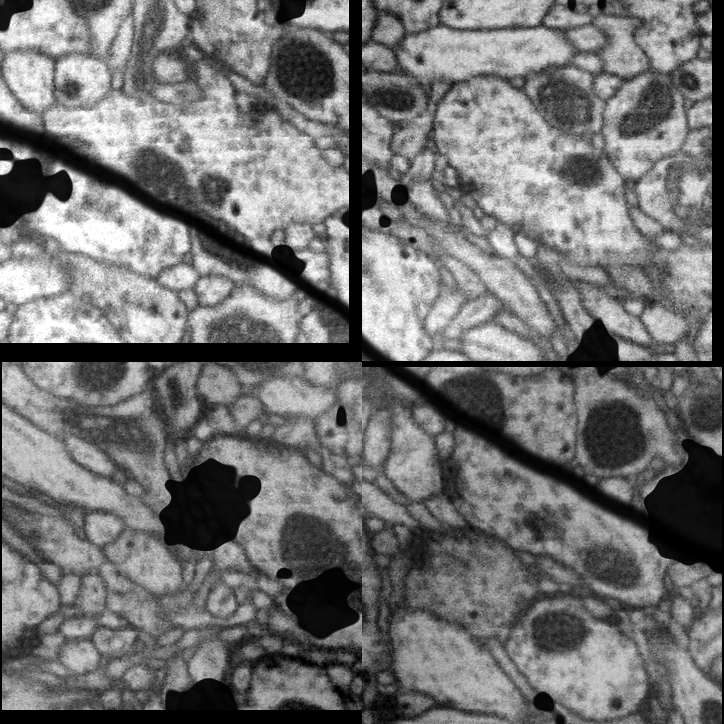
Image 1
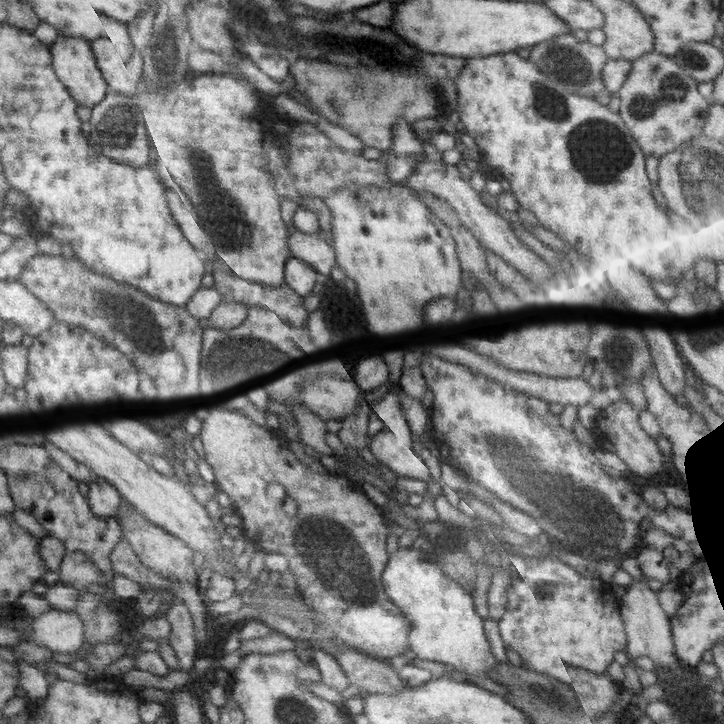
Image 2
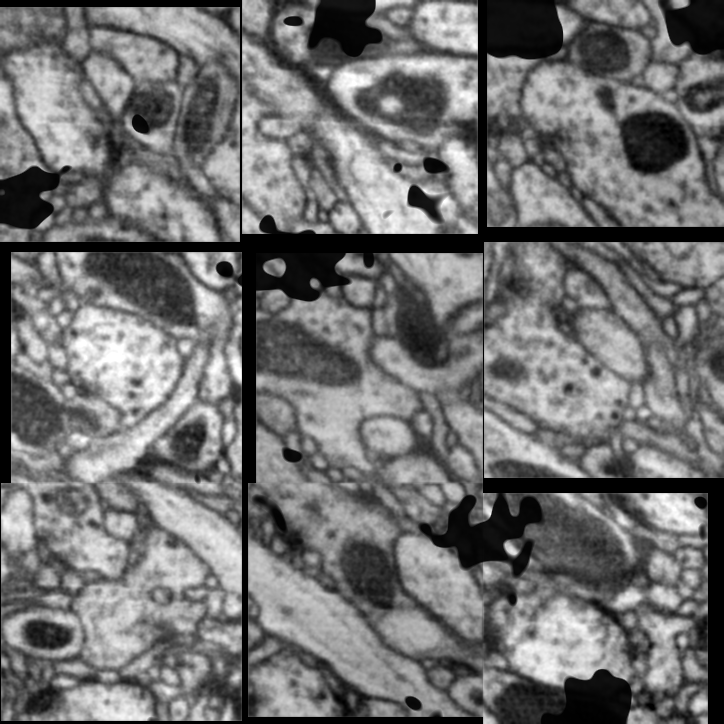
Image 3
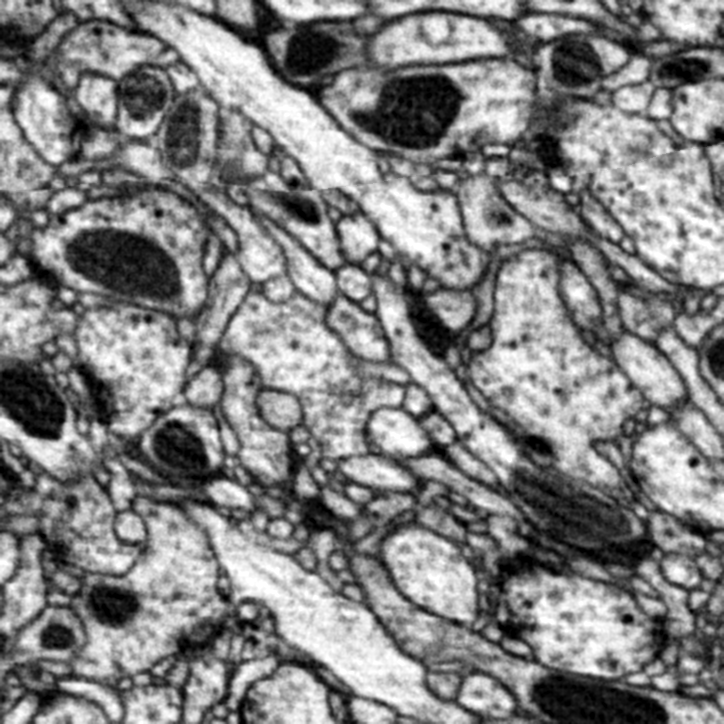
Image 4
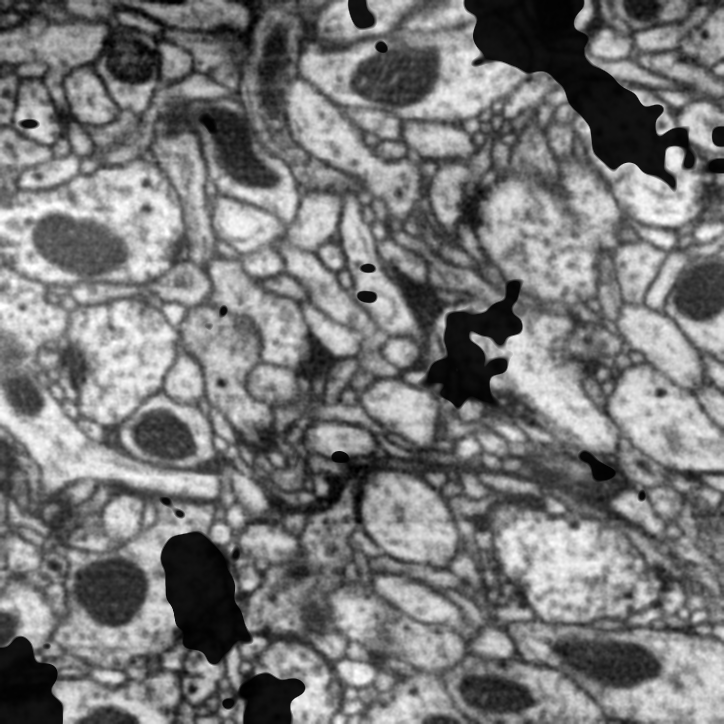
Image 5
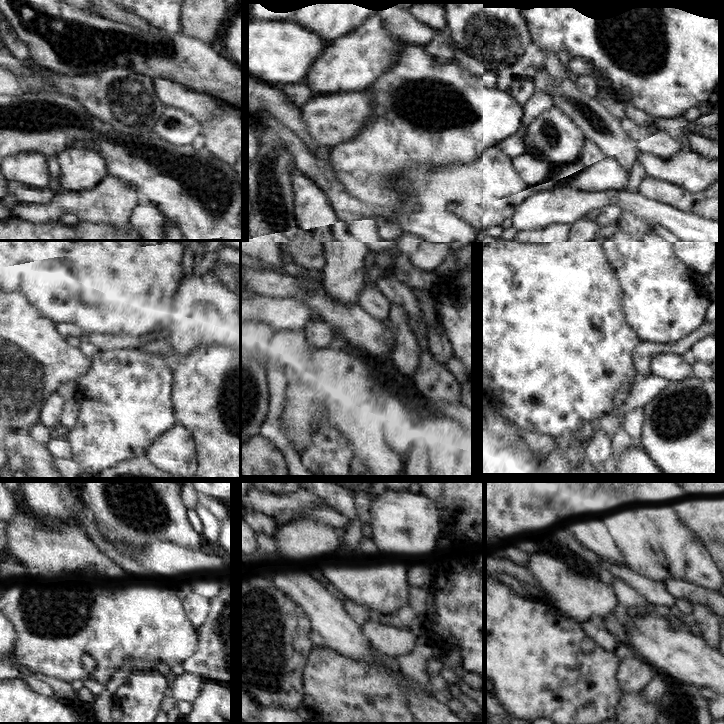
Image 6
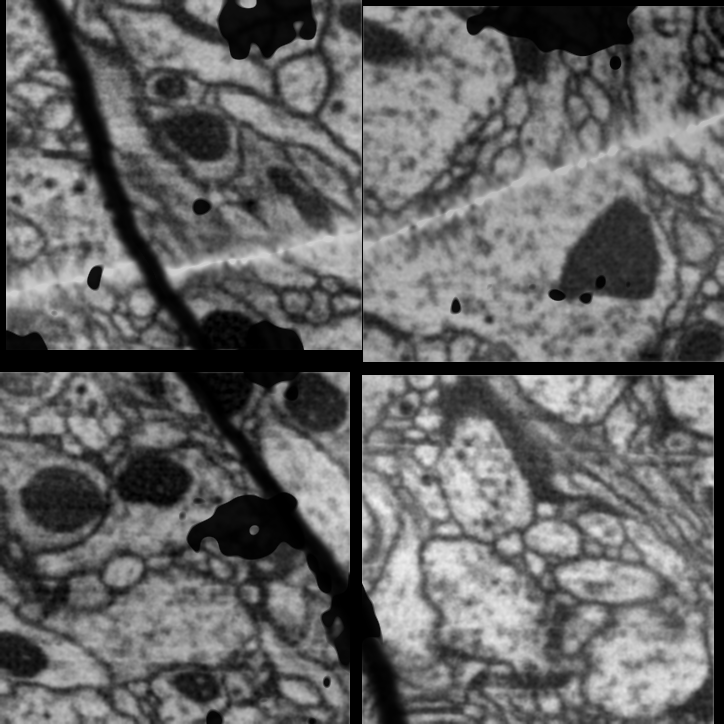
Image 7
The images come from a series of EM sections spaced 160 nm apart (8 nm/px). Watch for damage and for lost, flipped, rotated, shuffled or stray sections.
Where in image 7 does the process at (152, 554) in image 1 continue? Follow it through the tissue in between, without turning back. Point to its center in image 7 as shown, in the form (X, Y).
(177, 617)

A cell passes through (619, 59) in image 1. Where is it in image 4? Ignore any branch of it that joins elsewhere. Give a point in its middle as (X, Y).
(636, 71)

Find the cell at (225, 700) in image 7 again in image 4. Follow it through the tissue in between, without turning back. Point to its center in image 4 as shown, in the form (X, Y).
(208, 685)

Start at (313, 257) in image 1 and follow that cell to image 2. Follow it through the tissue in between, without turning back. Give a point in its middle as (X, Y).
(309, 248)

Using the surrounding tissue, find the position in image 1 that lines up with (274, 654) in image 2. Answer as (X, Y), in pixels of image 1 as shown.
(274, 672)

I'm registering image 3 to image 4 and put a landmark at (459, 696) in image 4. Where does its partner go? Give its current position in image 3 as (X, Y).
(453, 690)

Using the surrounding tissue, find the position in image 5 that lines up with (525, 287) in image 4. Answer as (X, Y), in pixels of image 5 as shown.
(501, 242)

